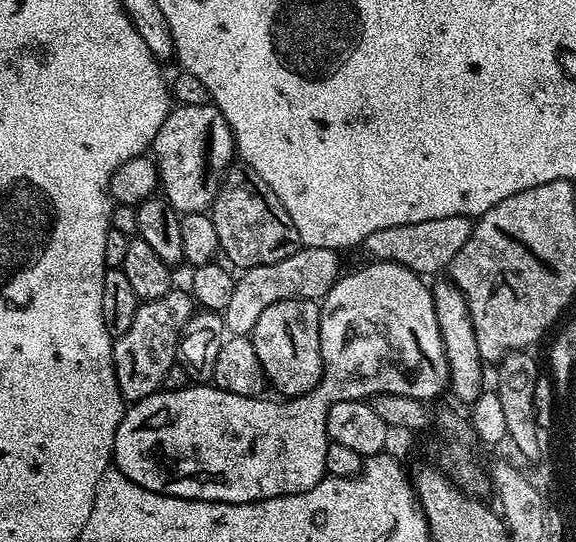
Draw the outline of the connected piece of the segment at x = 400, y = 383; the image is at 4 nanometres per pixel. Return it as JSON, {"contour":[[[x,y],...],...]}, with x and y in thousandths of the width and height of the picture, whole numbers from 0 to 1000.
{"contour":[[[646,480],[632,496],[616,496],[611,504],[597,502],[582,526],[568,541],[554,563],[554,616],[557,618],[557,648],[561,649],[561,699],[547,716],[536,720],[528,732],[500,732],[477,736],[484,740],[455,740],[455,731],[420,732],[405,729],[389,718],[375,718],[366,707],[333,707],[323,718],[293,718],[264,721],[257,732],[233,742],[215,760],[210,780],[200,797],[198,863],[215,873],[226,887],[252,899],[267,910],[285,910],[288,917],[313,917],[330,924],[389,924],[405,928],[432,928],[458,924],[469,917],[493,917],[523,906],[536,906],[559,887],[564,862],[564,832],[571,819],[568,803],[568,760],[576,740],[613,740],[620,729],[649,729],[653,725],[681,725],[691,732],[715,732],[736,744],[747,744],[778,716],[778,683],[774,642],[767,633],[766,611],[760,607],[759,577],[753,574],[753,552],[743,520],[717,498],[705,496],[682,482]]]}

